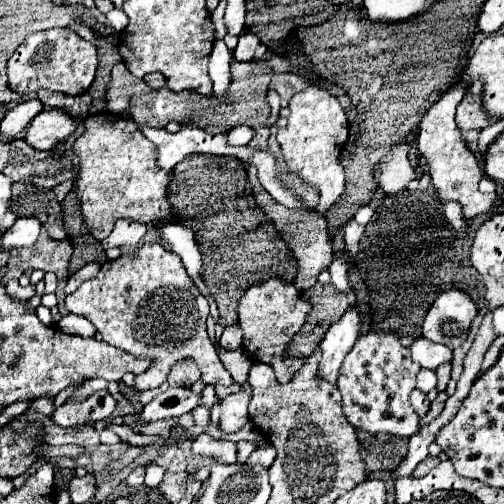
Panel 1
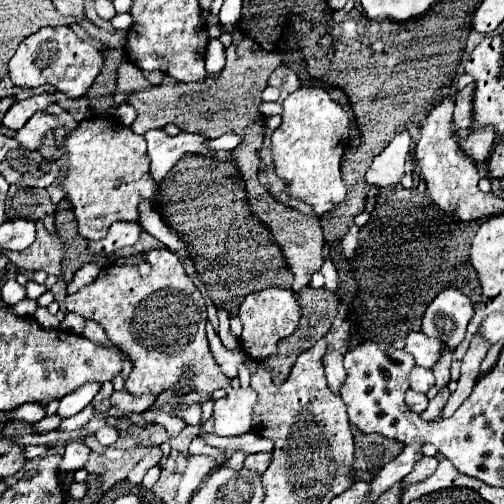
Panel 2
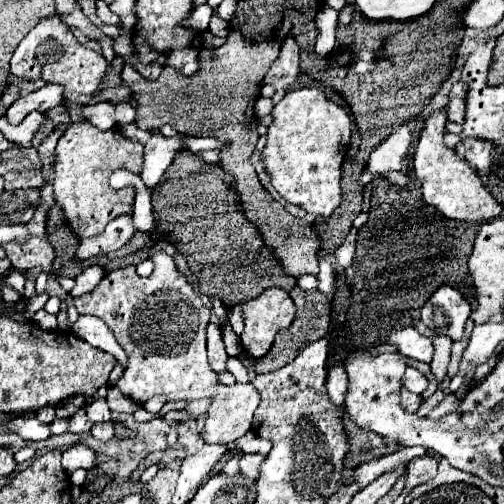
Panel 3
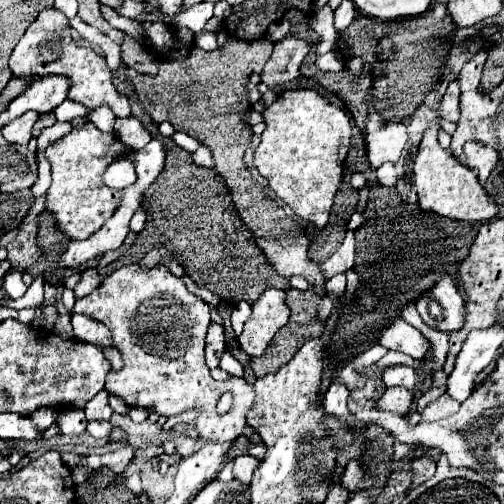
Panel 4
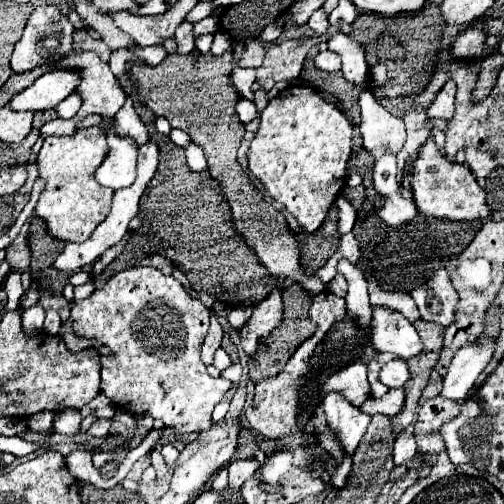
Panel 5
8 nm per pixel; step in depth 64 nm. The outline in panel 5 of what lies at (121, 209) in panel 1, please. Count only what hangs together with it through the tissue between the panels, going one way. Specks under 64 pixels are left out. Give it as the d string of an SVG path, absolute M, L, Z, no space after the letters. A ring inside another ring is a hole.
M100 128L78 130L74 136L48 136L38 152L36 166L38 178L44 180L44 190L34 208L34 216L42 218L48 226L48 234L66 242L84 242L104 220L112 200L112 188L96 184L94 170L100 166L106 154L106 136Z

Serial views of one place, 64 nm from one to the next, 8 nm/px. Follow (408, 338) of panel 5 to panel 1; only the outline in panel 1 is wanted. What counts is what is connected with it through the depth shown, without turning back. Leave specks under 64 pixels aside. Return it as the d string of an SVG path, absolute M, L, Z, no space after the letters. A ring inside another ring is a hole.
M424 336L414 338L414 342L410 344L410 350L414 354L414 362L418 362L422 368L430 368L430 370L436 370L442 362L452 360L452 350L448 346L430 342Z

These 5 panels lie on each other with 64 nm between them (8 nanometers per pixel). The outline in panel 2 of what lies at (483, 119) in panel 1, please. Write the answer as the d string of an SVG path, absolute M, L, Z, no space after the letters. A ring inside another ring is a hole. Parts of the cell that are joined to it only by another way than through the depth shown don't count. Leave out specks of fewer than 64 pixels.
M468 84L462 90L456 90L454 124L458 128L470 128L470 124L472 124L472 116L470 116L470 110L472 110L472 92L474 92L472 84Z

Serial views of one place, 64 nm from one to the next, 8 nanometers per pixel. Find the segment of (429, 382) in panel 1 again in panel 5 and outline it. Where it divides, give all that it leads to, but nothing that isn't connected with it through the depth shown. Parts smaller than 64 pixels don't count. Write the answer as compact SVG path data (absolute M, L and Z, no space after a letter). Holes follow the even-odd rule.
M400 358L390 360L390 362L384 364L382 370L380 370L380 382L386 384L388 388L404 386L408 378L410 378L410 374L408 374L408 366L406 366L406 362L400 360Z

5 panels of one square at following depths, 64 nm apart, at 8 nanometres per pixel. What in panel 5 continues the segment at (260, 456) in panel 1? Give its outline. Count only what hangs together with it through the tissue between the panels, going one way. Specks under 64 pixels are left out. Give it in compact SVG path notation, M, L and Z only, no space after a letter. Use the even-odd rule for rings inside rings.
M234 460L228 466L228 490L236 492L260 468L256 460Z

